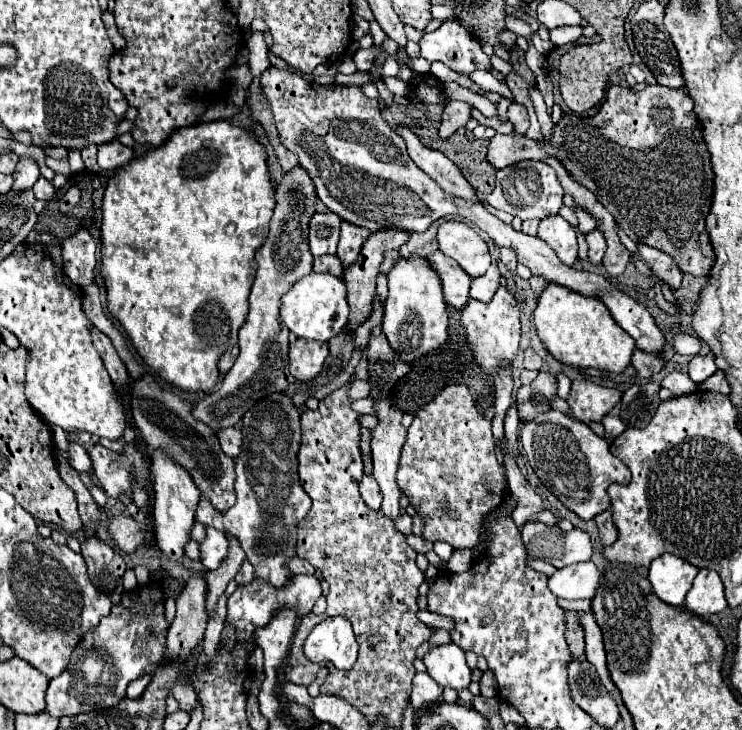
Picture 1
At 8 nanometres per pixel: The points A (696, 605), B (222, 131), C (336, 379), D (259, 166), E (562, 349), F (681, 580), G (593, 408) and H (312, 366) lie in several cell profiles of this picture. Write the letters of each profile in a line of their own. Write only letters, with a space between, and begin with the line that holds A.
A
B D
C
E
F
G
H

